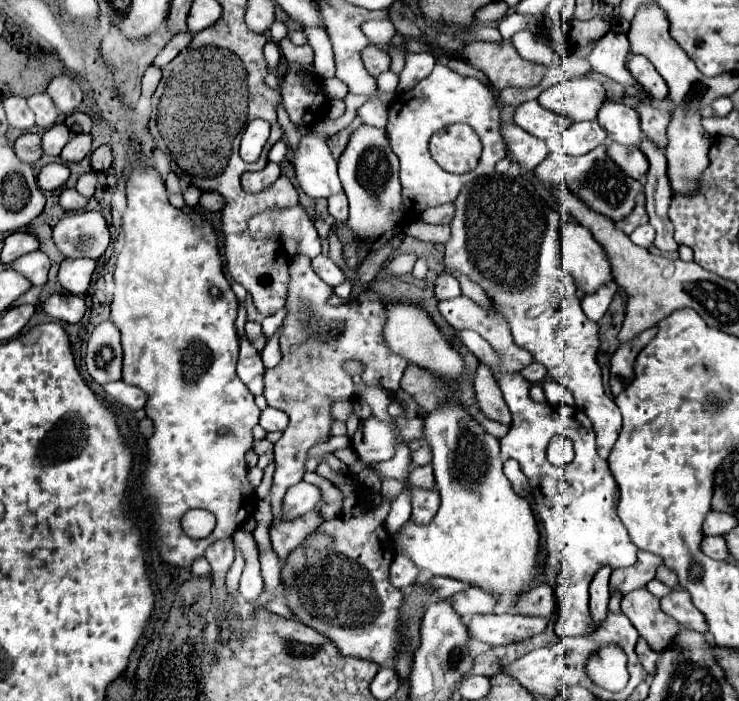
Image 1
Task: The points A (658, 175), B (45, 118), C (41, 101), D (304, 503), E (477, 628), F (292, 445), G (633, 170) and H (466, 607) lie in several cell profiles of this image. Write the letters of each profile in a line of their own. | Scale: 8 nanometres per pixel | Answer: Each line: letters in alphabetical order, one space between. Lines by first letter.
A
B C
D
E
F
G
H

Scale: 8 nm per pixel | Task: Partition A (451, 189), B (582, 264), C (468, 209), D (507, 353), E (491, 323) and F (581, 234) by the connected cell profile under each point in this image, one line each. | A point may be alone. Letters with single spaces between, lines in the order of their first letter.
A
B F
C
D E

